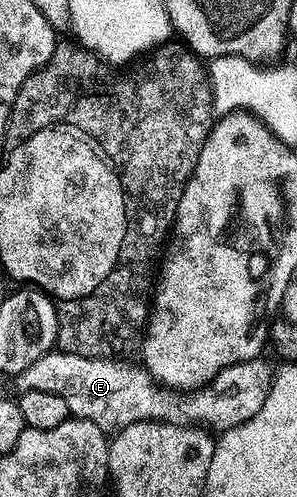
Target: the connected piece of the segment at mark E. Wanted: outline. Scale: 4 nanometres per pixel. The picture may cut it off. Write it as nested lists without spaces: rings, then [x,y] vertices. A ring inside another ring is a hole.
[[[51,350],[21,372],[16,377],[16,384],[22,390],[48,390],[48,394],[60,394],[60,398],[68,402],[71,417],[92,422],[107,434],[119,432],[141,420],[201,426],[214,434],[229,432],[250,421],[264,406],[270,393],[272,368],[262,358],[229,364],[206,384],[189,390],[163,386],[141,363],[129,364],[128,361],[126,358],[101,360]]]

